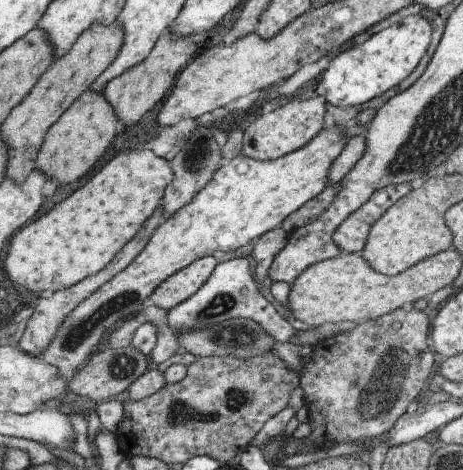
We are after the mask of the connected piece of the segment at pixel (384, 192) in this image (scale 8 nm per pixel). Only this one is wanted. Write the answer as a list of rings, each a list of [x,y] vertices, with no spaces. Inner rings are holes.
[[[394,184],[375,190],[366,202],[351,212],[335,228],[331,241],[344,253],[359,253],[372,223],[402,196],[411,191],[410,184]]]

